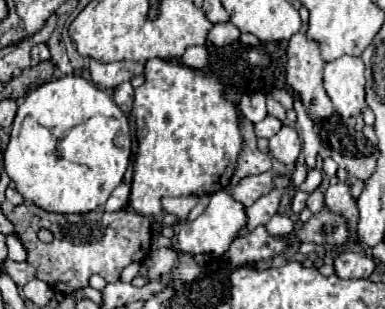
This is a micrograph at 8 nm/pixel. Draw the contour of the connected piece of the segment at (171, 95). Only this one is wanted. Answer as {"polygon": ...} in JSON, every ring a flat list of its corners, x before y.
{"polygon":[[154,58,154,60,148,60,146,62,144,76,146,76,146,82,140,88,136,88,134,106,132,106,132,114,134,114,134,120,136,120,138,152,136,152,136,162,134,162,134,180,132,180,132,188,130,188,130,206,138,214,142,214,142,216,158,216,158,214,162,214,162,202,160,200,166,198,166,196,188,196,188,194,202,196,202,194,214,194,214,192,226,188,230,184,230,178,232,178,234,168,236,168,236,158,238,158,240,148,242,148,242,136,240,136,240,130,238,130,238,114,236,114,236,108,234,108,232,102,224,100,224,96,222,96,224,86,220,84,220,80,214,74,208,76,202,70,190,70,186,66,180,66,180,64,172,64,168,60]]}

